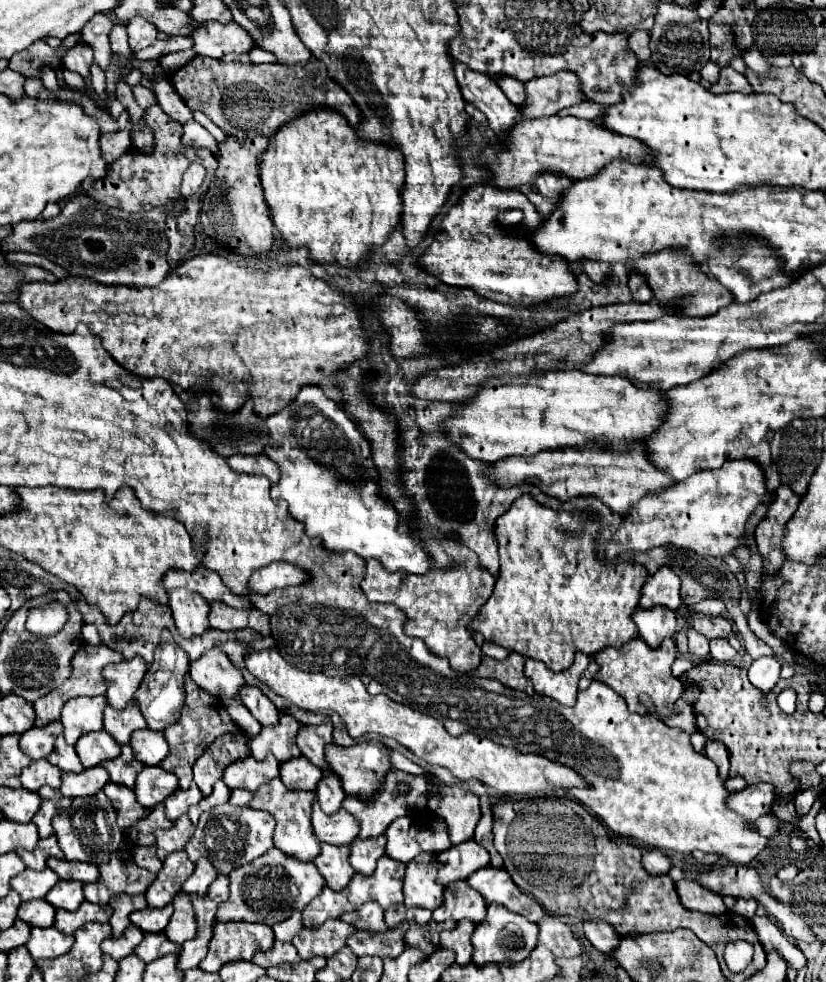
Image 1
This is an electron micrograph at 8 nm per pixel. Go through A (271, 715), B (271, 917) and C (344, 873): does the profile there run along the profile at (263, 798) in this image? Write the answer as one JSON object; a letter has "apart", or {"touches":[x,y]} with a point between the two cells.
{"A":"apart","B":{"touches":[291,855]},"C":{"touches":[319,853]}}

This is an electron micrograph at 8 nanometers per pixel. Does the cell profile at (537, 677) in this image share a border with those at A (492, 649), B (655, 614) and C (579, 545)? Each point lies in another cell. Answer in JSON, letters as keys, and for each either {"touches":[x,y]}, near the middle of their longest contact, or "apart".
{"A":"apart","B":"apart","C":{"touches":[560,670]}}

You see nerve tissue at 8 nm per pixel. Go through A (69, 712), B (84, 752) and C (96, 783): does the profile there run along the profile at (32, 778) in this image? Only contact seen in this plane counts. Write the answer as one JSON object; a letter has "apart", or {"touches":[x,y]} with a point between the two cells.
{"A":"apart","B":"apart","C":{"touches":[61,780]}}

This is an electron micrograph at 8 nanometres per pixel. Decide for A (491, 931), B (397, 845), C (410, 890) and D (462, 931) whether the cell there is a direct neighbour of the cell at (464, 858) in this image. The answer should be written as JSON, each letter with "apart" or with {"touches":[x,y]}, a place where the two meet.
{"A":"apart","B":{"touches":[445,849]},"C":{"touches":[437,871]},"D":"apart"}

